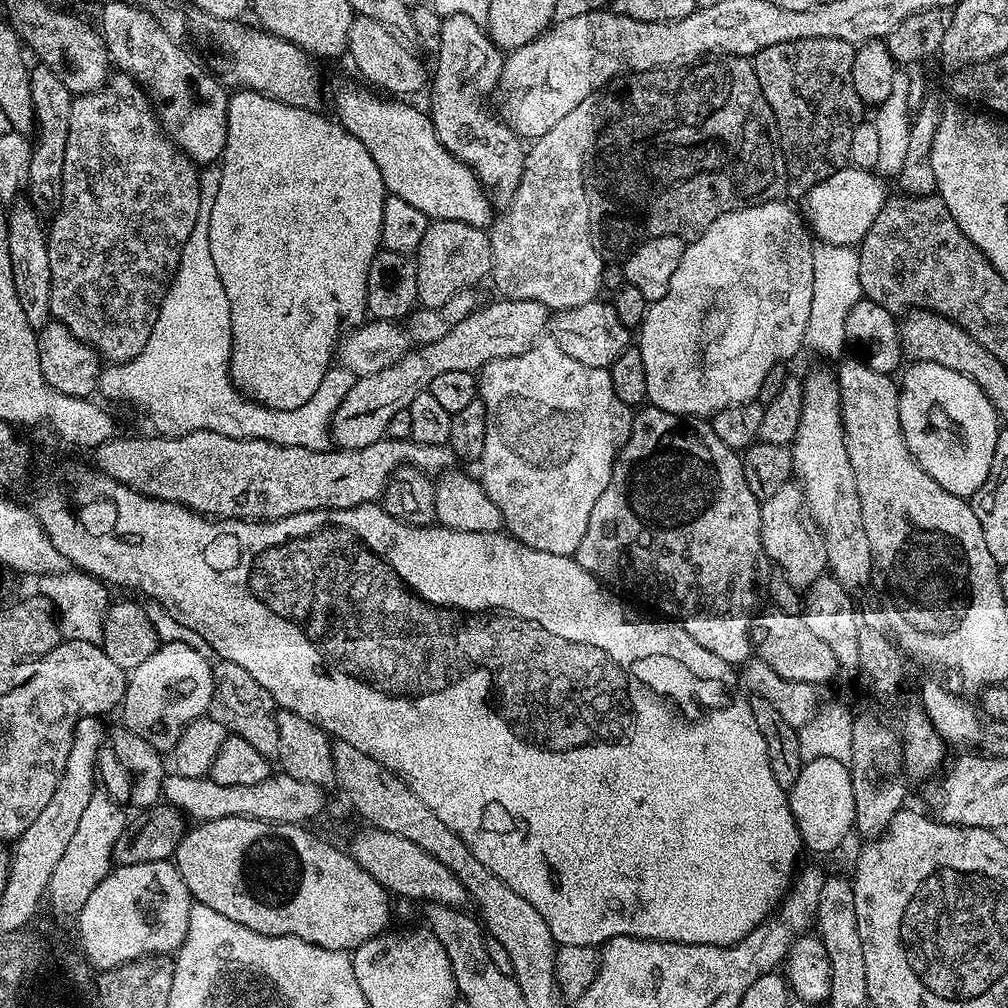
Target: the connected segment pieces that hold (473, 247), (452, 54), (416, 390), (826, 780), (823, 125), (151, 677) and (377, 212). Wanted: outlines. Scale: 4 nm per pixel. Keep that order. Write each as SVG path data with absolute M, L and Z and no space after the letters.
M434 220L429 223L414 259L418 270L417 301L426 308L440 308L454 294L476 288L479 280L491 273L490 238L485 229L466 222Z
M454 14L442 19L438 56L444 60L437 62L430 80L430 92L431 88L433 92L430 115L434 130L442 146L480 179L493 209L503 210L518 190L526 155L525 141L503 123L493 109L492 113L484 105L483 88L487 84L499 85L505 53L493 44L484 24L466 18L466 14Z
M496 298L485 308L484 305L477 307L476 311L462 318L446 338L413 347L402 359L394 362L394 366L386 366L386 370L378 370L378 374L358 376L354 386L346 390L346 398L342 398L338 410L334 410L331 443L340 450L358 450L385 439L390 418L394 418L398 410L408 409L418 394L427 392L430 382L438 378L438 374L446 374L449 370L479 373L491 360L526 354L526 350L541 343L543 336L540 335L543 332L545 335L549 328L550 309L542 302Z
M814 758L798 774L798 782L787 789L788 805L796 819L804 848L812 852L832 852L856 827L854 782L851 767L838 758Z
M802 38L794 42L778 42L778 46L766 46L757 52L752 65L762 86L766 102L770 102L776 119L776 130L784 165L788 175L787 195L804 198L820 182L829 178L839 168L849 167L850 138L865 119L866 105L854 90L854 54L856 48L842 38Z
M170 640L156 647L146 662L127 673L128 685L122 701L123 727L138 734L138 738L146 738L161 754L171 753L185 726L208 712L214 694L214 664L208 658L180 640Z
M233 91L228 97L228 137L219 165L222 182L219 183L218 198L210 215L210 255L214 258L214 267L218 269L218 278L222 278L226 298L230 298L232 361L228 364L228 370L232 373L232 382L257 404L278 410L298 410L298 406L304 405L314 395L314 390L322 386L322 378L333 367L342 337L365 323L370 262L382 248L382 206L386 195L382 174L378 166L374 166L370 150L366 150L354 134L350 134L335 119L327 120L320 114L311 108L283 104L261 92Z

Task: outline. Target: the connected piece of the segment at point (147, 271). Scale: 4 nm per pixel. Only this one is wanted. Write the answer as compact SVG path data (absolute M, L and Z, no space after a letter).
M116 74L97 92L86 92L77 95L70 106L70 130L66 139L65 162L62 164L62 192L59 207L50 220L48 234L48 253L50 254L50 310L51 319L64 324L74 336L86 342L94 351L100 353L105 361L113 364L124 364L142 354L142 346L146 346L146 338L150 338L150 330L154 330L154 322L158 318L160 303L168 287L172 285L174 274L178 270L178 262L182 258L182 250L194 224L198 219L199 180L201 169L193 164L191 158L180 151L180 147L164 133L156 109L152 106L152 98L141 88L133 76Z

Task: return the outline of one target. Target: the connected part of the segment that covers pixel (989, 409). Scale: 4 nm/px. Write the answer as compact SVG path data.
M938 362L913 363L912 369L899 381L900 421L906 438L906 446L910 446L910 454L926 470L926 474L936 477L938 486L950 490L950 494L970 498L988 480L990 462L994 454L996 437L1002 431L1000 418L997 416L990 398L982 394L982 390L966 374L958 374L958 370L946 370L946 366L938 366Z

